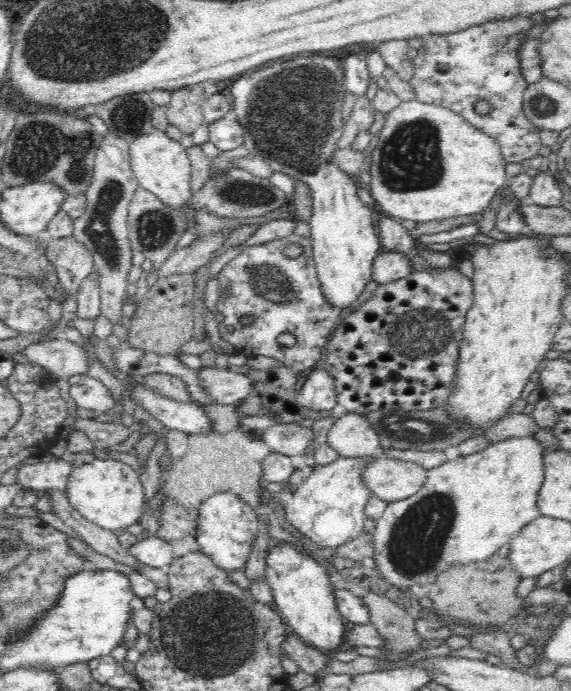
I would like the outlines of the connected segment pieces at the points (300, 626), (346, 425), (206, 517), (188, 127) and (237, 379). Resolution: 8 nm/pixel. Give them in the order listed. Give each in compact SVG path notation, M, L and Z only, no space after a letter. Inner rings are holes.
M298 544L270 547L266 556L265 578L273 593L274 608L290 632L325 653L335 652L346 644L344 622L337 610L335 589L328 572L306 554Z
M338 412L336 422L327 434L326 442L340 457L379 455L381 440L368 419L358 413Z
M216 492L208 500L200 504L197 520L197 542L201 552L208 556L214 565L228 572L242 572L247 568L247 563L256 541L259 522L254 508L250 508L239 496L231 492Z
M200 83L172 91L167 118L182 135L192 135L205 122L201 107L207 97L203 86Z
M201 366L198 377L202 387L218 405L238 404L254 392L254 381L238 369Z

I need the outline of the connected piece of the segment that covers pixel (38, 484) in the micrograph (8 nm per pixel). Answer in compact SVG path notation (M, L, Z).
M66 457L40 461L38 464L26 464L17 468L16 482L26 490L37 493L44 491L62 491L65 493L74 465Z

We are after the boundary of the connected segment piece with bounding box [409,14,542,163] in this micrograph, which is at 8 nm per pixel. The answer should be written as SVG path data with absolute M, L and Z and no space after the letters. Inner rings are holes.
M524 14L516 21L501 18L460 32L426 35L425 44L413 60L414 76L409 81L416 94L415 100L448 108L462 116L496 140L508 163L534 158L542 148L541 130L534 127L523 112L523 99L529 85L523 78L519 50L526 43L526 32L536 26L539 18ZM478 101L486 101L492 110L478 114L474 105Z

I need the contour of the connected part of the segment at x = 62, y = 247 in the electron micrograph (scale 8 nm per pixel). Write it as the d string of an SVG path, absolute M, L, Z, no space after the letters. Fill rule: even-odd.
M74 235L50 240L45 248L48 262L55 267L63 298L76 294L84 279L92 273L93 256Z

